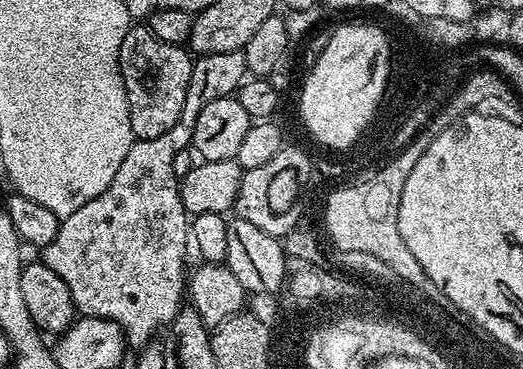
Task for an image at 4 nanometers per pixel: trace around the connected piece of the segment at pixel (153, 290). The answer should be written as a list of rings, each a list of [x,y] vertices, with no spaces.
[[[242,50],[200,54],[193,62],[187,99],[175,127],[155,139],[134,140],[119,171],[115,171],[115,179],[111,179],[111,187],[107,187],[103,195],[91,199],[91,203],[83,203],[79,211],[63,218],[57,226],[55,239],[51,239],[51,243],[40,250],[40,260],[67,283],[74,310],[82,317],[111,319],[119,323],[130,350],[144,349],[164,325],[165,328],[172,326],[177,313],[183,308],[183,298],[187,293],[185,248],[191,245],[191,217],[183,207],[181,186],[173,168],[175,155],[192,146],[195,119],[199,119],[199,111],[203,111],[211,99],[236,94],[237,86],[246,77]]]

